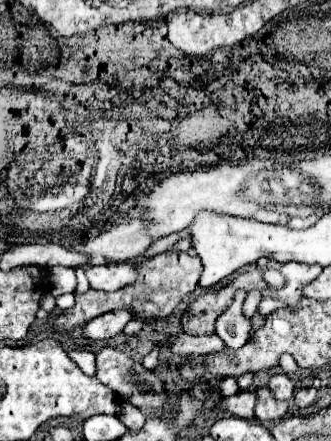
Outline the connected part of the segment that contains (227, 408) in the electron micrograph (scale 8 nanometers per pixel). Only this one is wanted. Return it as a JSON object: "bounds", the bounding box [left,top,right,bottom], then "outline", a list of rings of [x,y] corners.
{"bounds":[215,391,257,419],"outline":[[[245,391],[245,393],[237,393],[233,397],[221,397],[221,399],[217,399],[215,407],[219,411],[235,415],[239,419],[255,419],[254,408],[256,399],[257,395],[255,391]]]}

